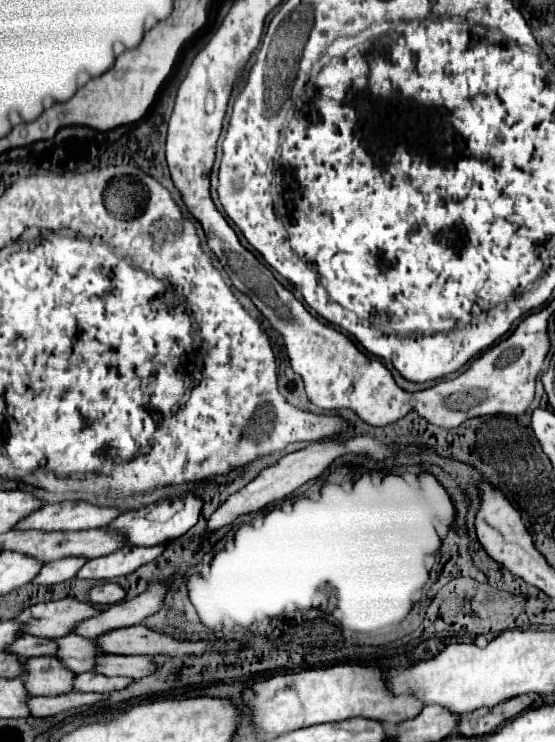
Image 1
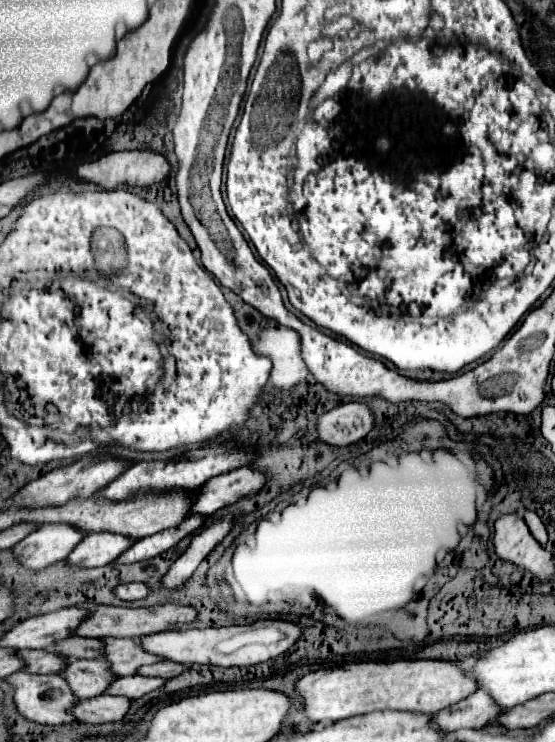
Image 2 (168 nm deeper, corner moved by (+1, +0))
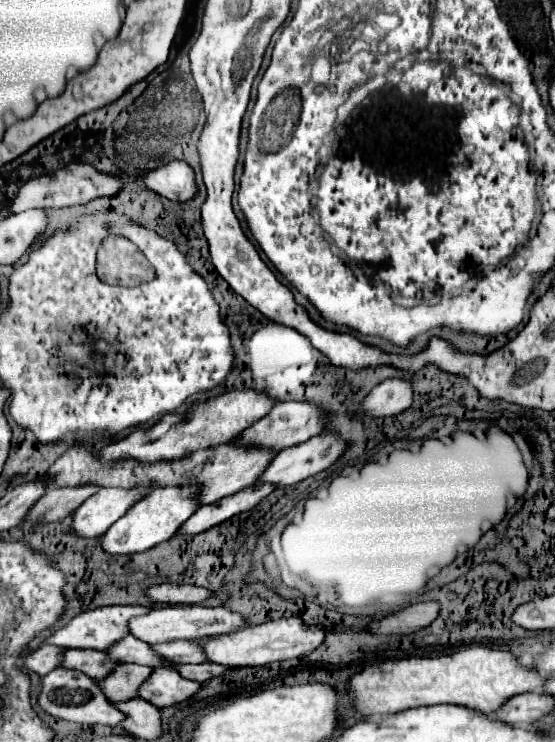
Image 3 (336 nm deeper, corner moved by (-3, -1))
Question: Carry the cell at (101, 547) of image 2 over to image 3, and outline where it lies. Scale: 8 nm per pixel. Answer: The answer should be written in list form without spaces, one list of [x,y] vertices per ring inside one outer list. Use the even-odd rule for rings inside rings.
[[[160,487],[142,501],[138,501],[124,517],[120,517],[102,537],[104,551],[112,555],[130,555],[148,551],[154,545],[174,537],[174,533],[182,527],[182,523],[196,513],[200,507],[196,487]]]

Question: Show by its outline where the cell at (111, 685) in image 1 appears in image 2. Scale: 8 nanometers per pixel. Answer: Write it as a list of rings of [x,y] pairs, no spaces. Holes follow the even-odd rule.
[[[126,676],[126,678],[116,678],[106,694],[120,694],[120,696],[126,696],[130,700],[136,700],[156,688],[160,688],[162,684],[166,684],[164,678],[142,678],[142,676]]]

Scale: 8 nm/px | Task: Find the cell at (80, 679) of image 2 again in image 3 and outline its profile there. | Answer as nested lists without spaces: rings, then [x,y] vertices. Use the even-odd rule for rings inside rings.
[[[120,663],[110,677],[100,681],[100,687],[104,689],[106,697],[112,703],[122,703],[138,697],[140,683],[144,683],[148,675],[152,675],[152,667],[144,667],[136,663]]]

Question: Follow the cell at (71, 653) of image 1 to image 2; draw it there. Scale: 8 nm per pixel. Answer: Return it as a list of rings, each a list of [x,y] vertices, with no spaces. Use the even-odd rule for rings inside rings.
[[[104,638],[104,646],[108,646],[104,658],[110,662],[112,674],[116,676],[132,676],[142,664],[154,664],[160,660],[158,656],[144,652],[134,638]]]

